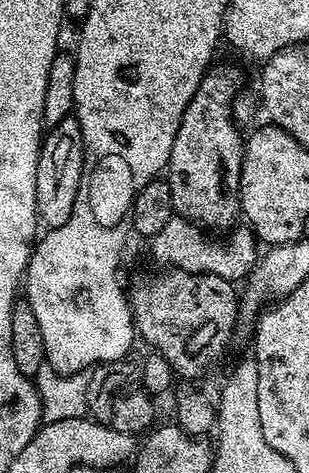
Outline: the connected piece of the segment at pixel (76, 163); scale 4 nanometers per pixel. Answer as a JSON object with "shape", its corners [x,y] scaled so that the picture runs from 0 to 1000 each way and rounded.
{"shape":[[[230,241],[159,268],[129,307],[129,332],[117,345],[117,455],[146,484],[227,469],[227,444],[239,444],[239,419],[252,419],[269,357],[272,294],[256,258]]]}

